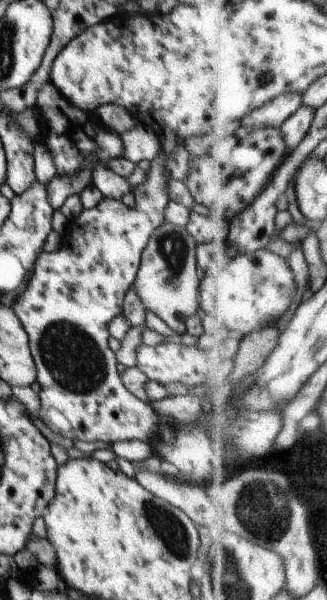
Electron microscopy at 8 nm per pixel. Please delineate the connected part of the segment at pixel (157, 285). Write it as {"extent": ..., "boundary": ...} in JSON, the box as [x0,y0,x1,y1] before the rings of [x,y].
{"extent":[133,222,202,339],"boundary":[[[164,222],[146,244],[133,287],[145,308],[154,312],[184,339],[193,337],[202,326],[200,315],[197,241],[185,228]]]}

